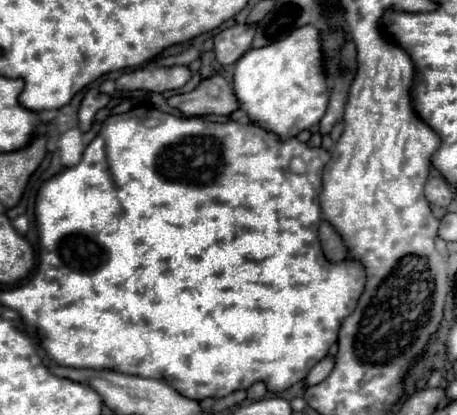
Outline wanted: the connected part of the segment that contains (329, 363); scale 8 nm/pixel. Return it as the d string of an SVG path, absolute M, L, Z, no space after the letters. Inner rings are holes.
M324 357L324 359L322 359L316 367L312 367L312 371L308 373L308 377L306 377L308 385L316 385L316 383L324 381L324 379L330 375L332 369L334 369L334 357Z

